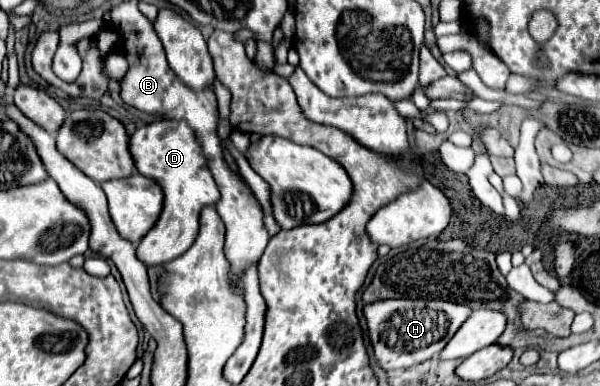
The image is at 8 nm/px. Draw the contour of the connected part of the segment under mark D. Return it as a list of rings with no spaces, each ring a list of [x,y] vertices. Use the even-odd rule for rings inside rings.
[[[157,120],[139,128],[131,136],[131,154],[135,158],[137,172],[157,180],[165,192],[163,212],[153,232],[149,232],[137,248],[141,262],[161,266],[181,256],[193,244],[199,232],[199,212],[205,206],[215,206],[221,194],[207,166],[207,158],[203,156],[203,150],[195,138],[195,132],[185,124],[185,120]]]

